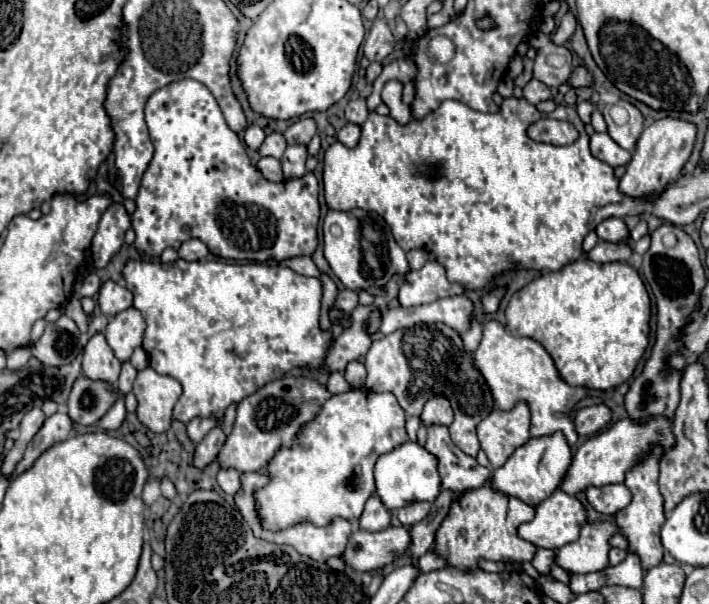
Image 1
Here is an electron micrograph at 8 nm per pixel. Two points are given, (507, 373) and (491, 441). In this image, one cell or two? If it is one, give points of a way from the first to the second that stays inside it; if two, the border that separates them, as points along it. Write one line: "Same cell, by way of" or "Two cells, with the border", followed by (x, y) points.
Two cells, with the border (495, 408), (499, 408), (500, 410), (511, 410), (518, 402), (526, 401), (530, 405), (532, 417), (532, 425), (530, 428), (531, 437)

